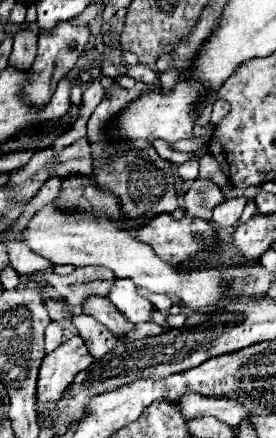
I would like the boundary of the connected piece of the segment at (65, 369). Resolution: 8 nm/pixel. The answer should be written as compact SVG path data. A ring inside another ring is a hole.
M72 337L64 341L58 349L44 355L40 363L38 383L36 383L36 411L46 415L50 403L56 403L74 377L92 365L92 355L88 353L82 337Z

